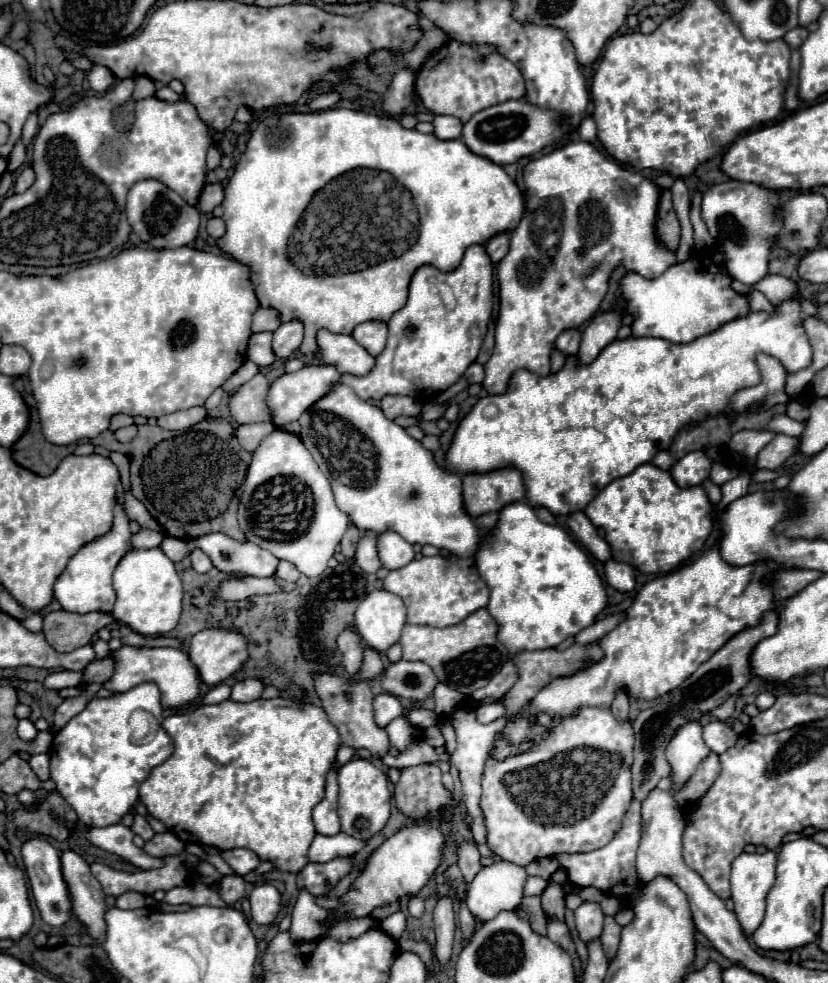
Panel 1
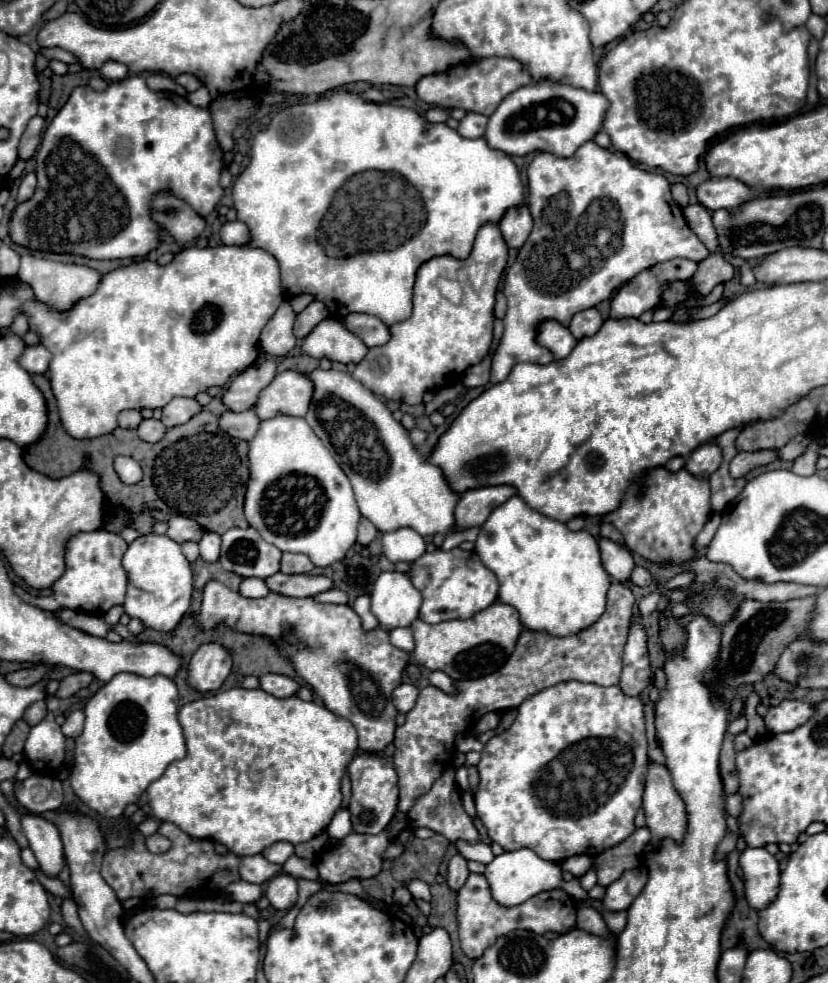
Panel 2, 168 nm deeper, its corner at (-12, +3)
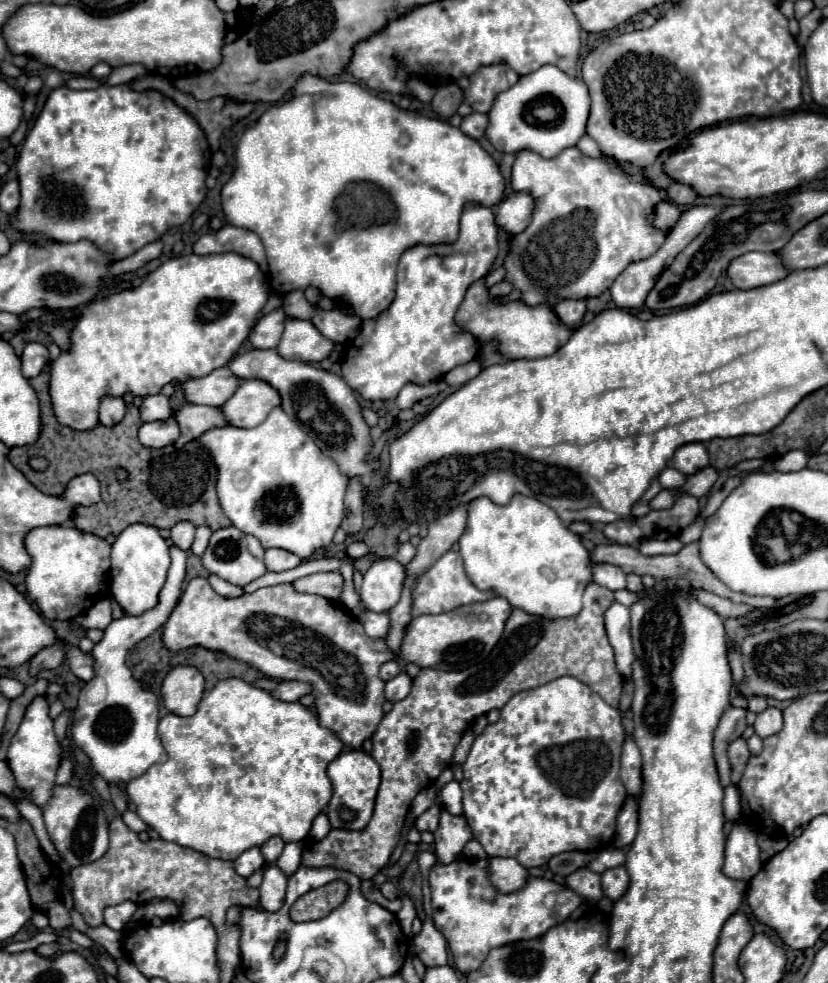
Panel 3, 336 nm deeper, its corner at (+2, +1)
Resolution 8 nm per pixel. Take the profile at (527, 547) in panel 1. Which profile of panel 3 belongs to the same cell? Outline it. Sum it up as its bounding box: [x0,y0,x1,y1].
[458,495,592,617]

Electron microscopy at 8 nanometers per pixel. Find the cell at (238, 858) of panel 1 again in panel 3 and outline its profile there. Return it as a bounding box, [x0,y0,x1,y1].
[260,837,284,863]

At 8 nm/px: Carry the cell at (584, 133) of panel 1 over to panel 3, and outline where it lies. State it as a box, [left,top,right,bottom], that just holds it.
[576,135,600,157]

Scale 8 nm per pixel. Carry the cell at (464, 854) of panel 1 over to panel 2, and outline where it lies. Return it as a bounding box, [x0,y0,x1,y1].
[408,767,480,843]

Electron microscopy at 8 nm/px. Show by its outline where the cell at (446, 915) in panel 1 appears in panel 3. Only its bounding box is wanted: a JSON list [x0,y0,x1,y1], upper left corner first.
[434,809,474,863]

